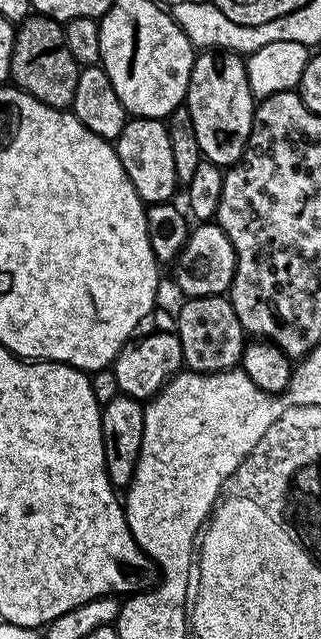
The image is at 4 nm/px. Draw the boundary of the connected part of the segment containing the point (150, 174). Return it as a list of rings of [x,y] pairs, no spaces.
[[[142,116],[126,119],[123,130],[115,141],[115,147],[127,178],[131,178],[135,190],[146,205],[163,204],[174,199],[173,191],[179,188],[179,181],[165,120],[148,120]]]

